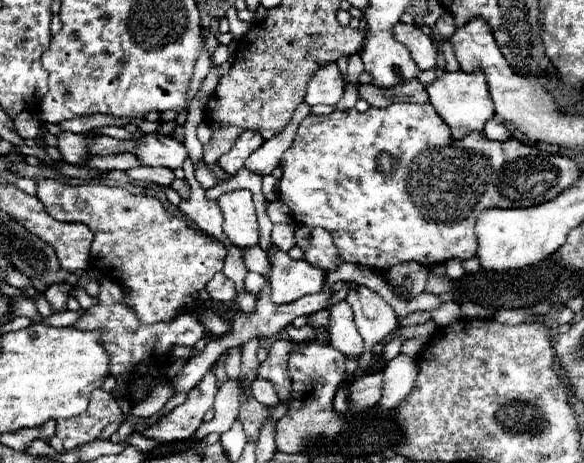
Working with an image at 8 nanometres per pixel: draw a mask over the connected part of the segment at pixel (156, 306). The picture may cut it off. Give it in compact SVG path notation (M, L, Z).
M54 178L36 180L36 192L52 218L80 222L94 232L90 266L126 288L126 304L136 310L142 324L170 320L181 310L192 308L206 333L220 336L228 332L226 318L202 308L201 302L192 297L222 270L226 250L194 232L182 218L166 210L160 200L104 184L68 186Z

